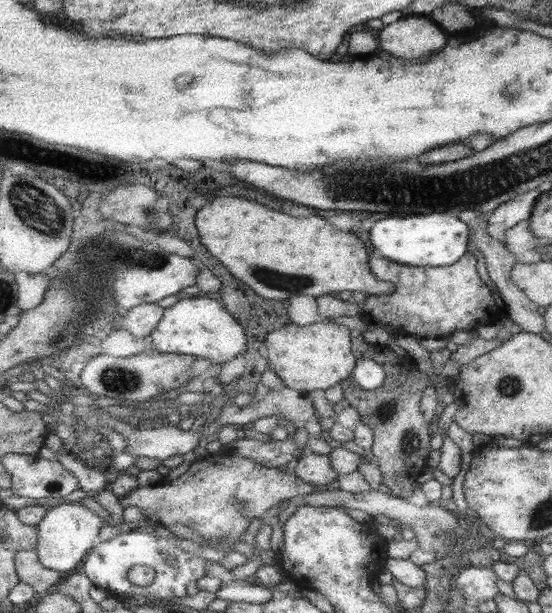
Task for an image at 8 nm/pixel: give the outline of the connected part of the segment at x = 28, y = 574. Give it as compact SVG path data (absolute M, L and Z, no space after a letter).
M36 549L17 553L16 567L20 582L31 585L41 596L54 591L56 585L65 577L61 572L43 566Z

